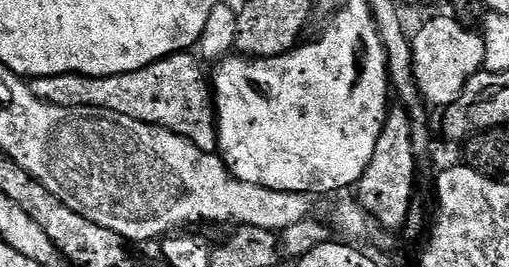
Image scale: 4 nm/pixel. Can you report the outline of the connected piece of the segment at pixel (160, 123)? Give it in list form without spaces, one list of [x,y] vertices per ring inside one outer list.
[[[188,51],[175,53],[172,57],[164,57],[133,73],[109,77],[87,77],[77,73],[33,77],[28,81],[28,86],[34,95],[38,95],[38,99],[46,103],[54,103],[58,107],[89,105],[118,111],[118,115],[130,115],[142,123],[168,129],[187,141],[193,141],[202,151],[216,153],[218,142],[214,93],[209,78],[204,78],[200,70],[201,62],[195,56],[192,58],[192,55]]]

